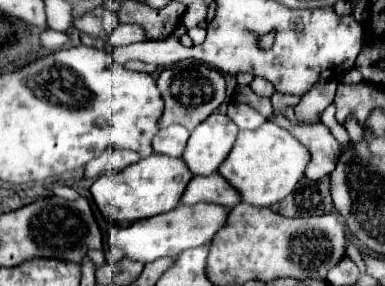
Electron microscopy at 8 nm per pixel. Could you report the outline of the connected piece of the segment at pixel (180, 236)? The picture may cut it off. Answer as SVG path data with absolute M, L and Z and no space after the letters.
M197 203L197 205L177 205L165 215L153 215L153 219L139 219L127 227L121 227L115 235L115 245L125 251L125 257L149 263L159 257L177 257L181 251L191 247L201 247L213 239L213 235L225 227L227 211L221 205Z

